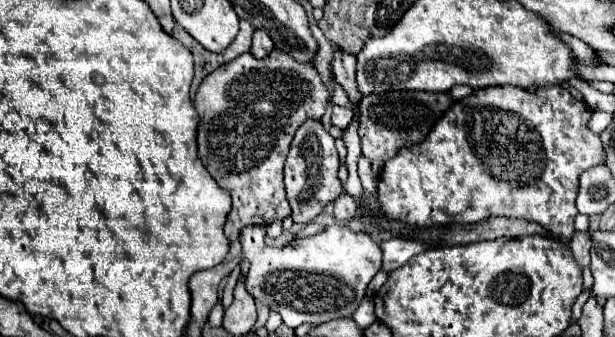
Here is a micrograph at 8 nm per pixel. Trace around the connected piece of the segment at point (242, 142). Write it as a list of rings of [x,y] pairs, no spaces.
[[[273,49],[271,55],[261,61],[255,59],[251,53],[243,53],[235,61],[221,65],[203,79],[193,97],[193,105],[199,113],[197,147],[199,147],[199,159],[203,161],[205,169],[211,173],[217,185],[221,185],[221,189],[225,189],[233,199],[233,209],[225,225],[225,237],[229,243],[237,241],[241,229],[245,227],[269,225],[275,219],[283,219],[291,213],[283,187],[283,163],[297,127],[305,119],[313,117],[321,119],[327,101],[329,91],[321,83],[321,77],[313,69],[313,65],[301,65],[289,55],[279,53],[277,49]]]

